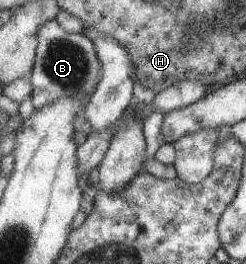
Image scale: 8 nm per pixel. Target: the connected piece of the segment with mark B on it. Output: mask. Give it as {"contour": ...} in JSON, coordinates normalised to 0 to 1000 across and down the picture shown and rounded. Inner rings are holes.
{"contour":[[[224,72],[171,95],[142,254],[122,288],[142,413],[220,394],[260,367],[321,367],[325,383],[358,375],[402,326],[411,280],[415,235],[402,223],[390,163],[354,129],[268,121]]]}

